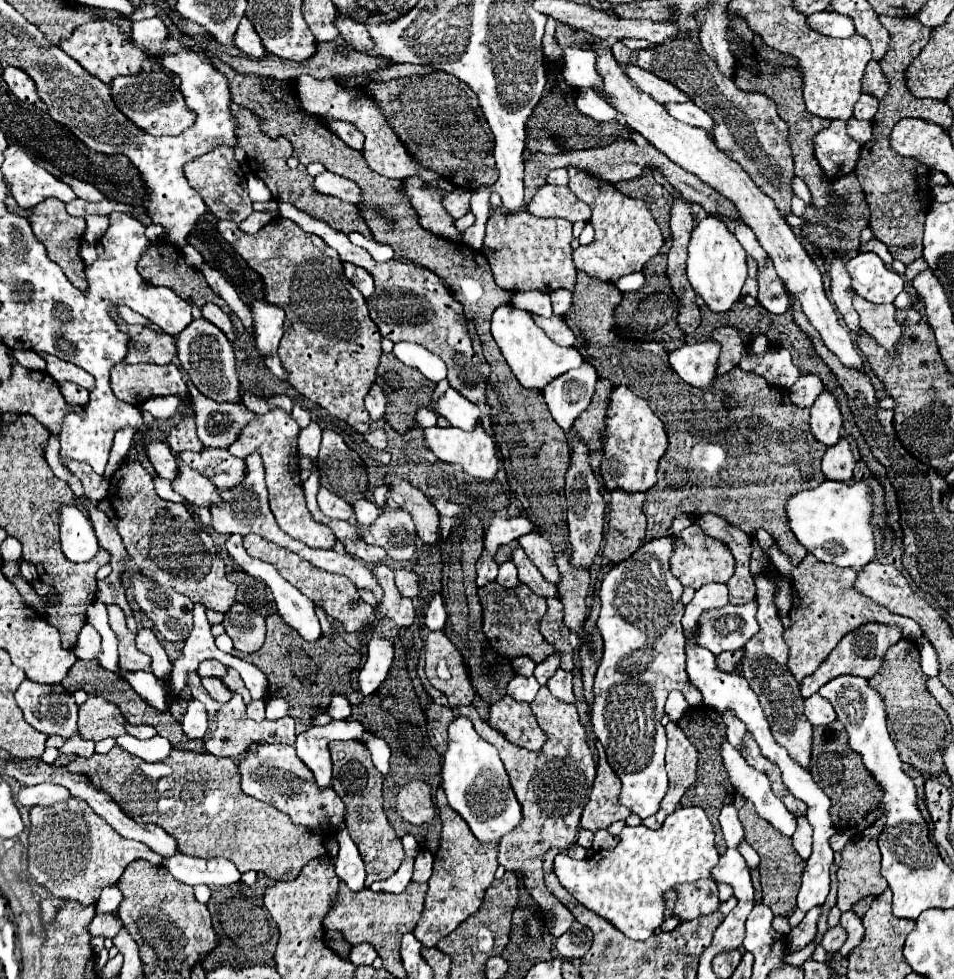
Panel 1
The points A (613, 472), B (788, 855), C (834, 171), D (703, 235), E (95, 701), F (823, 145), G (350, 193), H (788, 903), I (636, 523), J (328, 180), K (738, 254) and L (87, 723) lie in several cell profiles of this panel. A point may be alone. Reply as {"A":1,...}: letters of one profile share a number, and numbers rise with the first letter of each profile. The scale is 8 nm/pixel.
{"A":1,"B":2,"C":3,"D":4,"E":5,"F":3,"G":6,"H":2,"I":7,"J":6,"K":4,"L":5}

